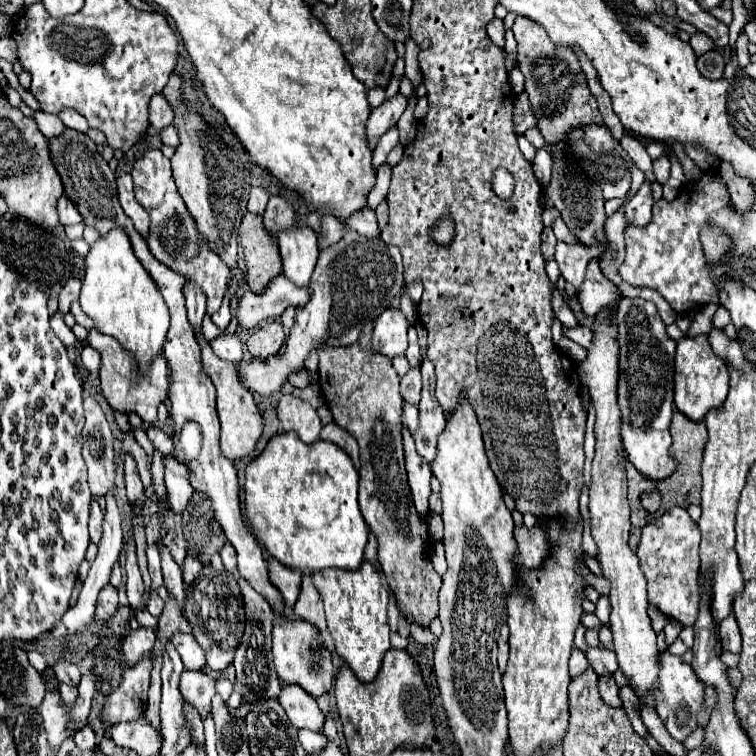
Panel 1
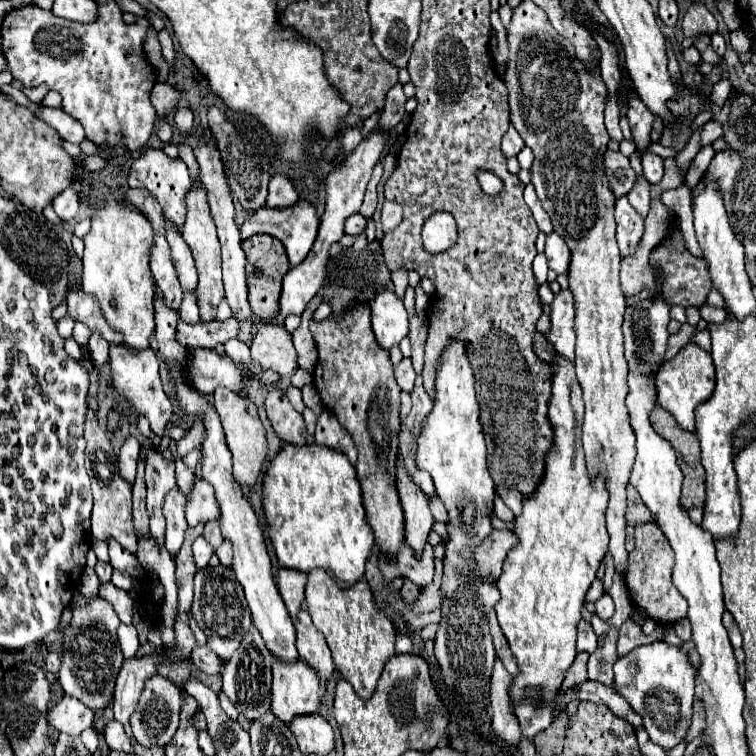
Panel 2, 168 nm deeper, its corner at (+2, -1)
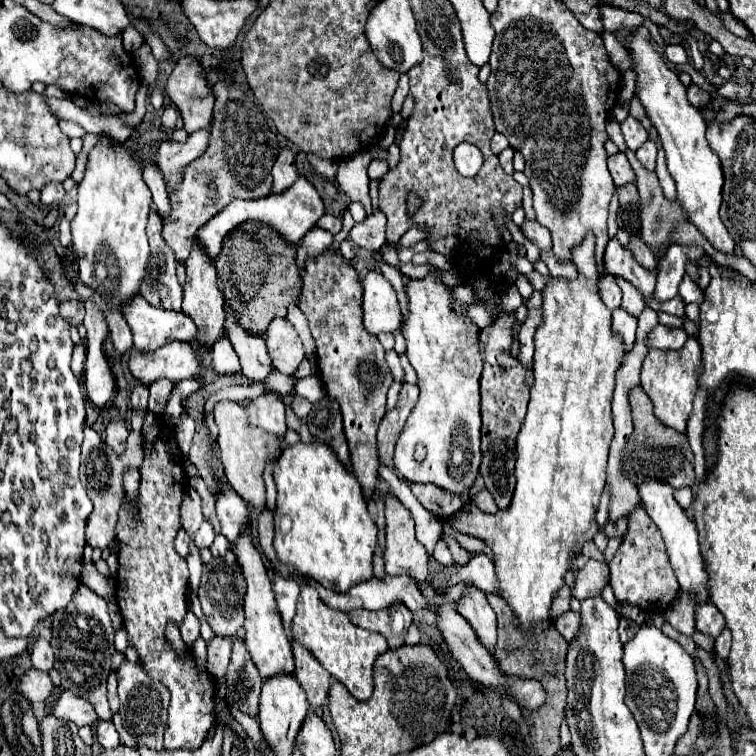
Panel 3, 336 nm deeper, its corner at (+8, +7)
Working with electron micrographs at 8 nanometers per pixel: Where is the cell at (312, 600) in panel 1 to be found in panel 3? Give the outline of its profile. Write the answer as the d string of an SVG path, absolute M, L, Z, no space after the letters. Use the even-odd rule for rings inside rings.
M297 642L293 644L293 656L295 656L295 678L299 678L299 686L307 694L309 708L315 712L327 700L327 692L331 686L331 674L323 670L319 662Z

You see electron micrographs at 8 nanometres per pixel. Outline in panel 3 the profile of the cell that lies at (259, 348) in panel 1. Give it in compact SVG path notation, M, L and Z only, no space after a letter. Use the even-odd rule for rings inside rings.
M287 318L271 320L265 332L265 342L275 370L283 374L295 374L297 366L305 358L305 352L291 322Z

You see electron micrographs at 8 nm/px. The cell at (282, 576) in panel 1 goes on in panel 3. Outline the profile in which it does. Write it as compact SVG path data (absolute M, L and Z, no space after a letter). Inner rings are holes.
M275 574L273 592L275 592L275 602L277 602L277 610L281 614L283 626L289 632L291 620L295 616L295 604L297 604L297 596L299 596L299 586L297 586L297 582Z

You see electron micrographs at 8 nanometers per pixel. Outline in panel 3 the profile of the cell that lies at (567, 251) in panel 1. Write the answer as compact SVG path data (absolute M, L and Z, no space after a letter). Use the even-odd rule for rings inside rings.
M525 220L523 226L521 226L521 232L523 232L523 236L525 236L529 242L533 242L539 250L551 250L551 232L549 232L545 226L541 226L539 222L529 222L529 220Z

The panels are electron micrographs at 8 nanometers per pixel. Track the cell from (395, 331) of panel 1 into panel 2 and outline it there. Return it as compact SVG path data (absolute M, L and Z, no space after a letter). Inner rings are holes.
M381 292L371 302L371 322L373 332L377 338L377 344L385 350L391 350L401 342L403 336L407 336L409 318L407 310L403 306L403 300L399 300L393 292Z

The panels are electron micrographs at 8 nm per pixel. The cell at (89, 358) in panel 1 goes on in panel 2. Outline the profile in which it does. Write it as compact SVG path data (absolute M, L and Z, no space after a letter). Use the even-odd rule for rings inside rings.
M91 334L87 350L93 364L105 364L109 360L109 342L103 340L99 334Z

